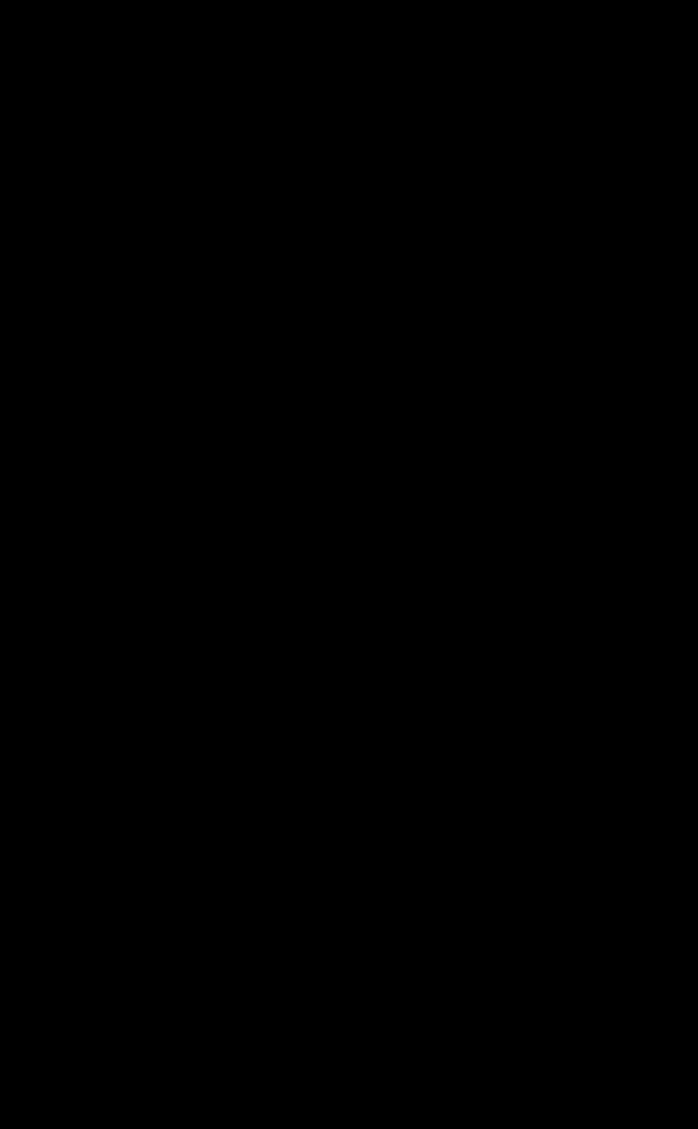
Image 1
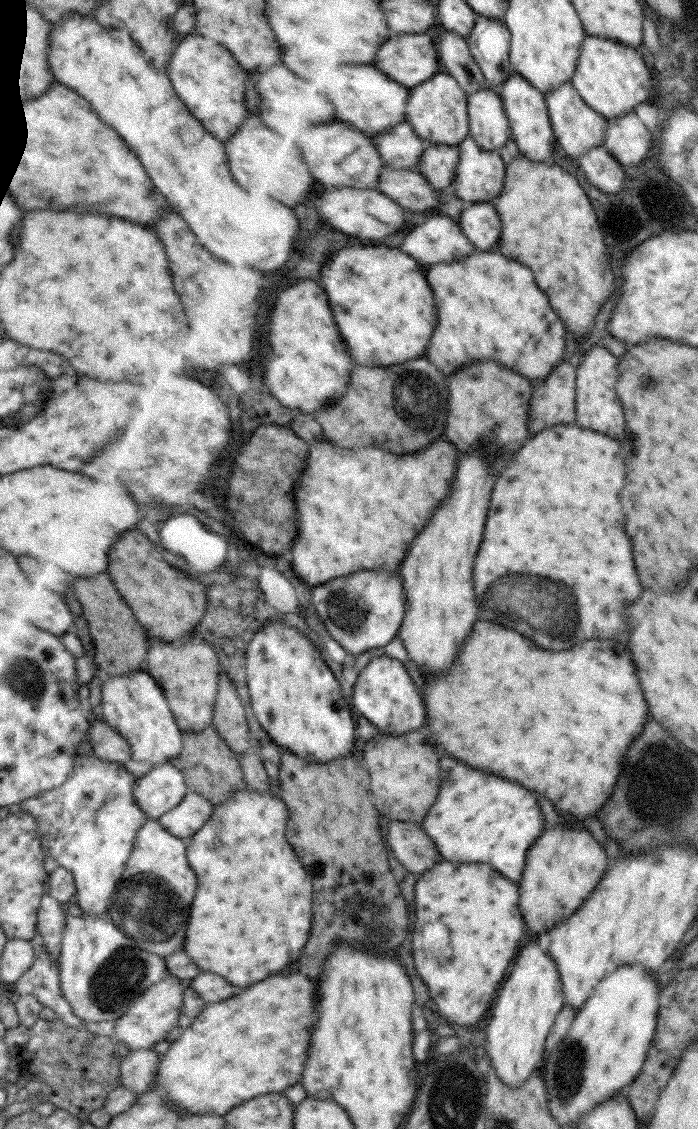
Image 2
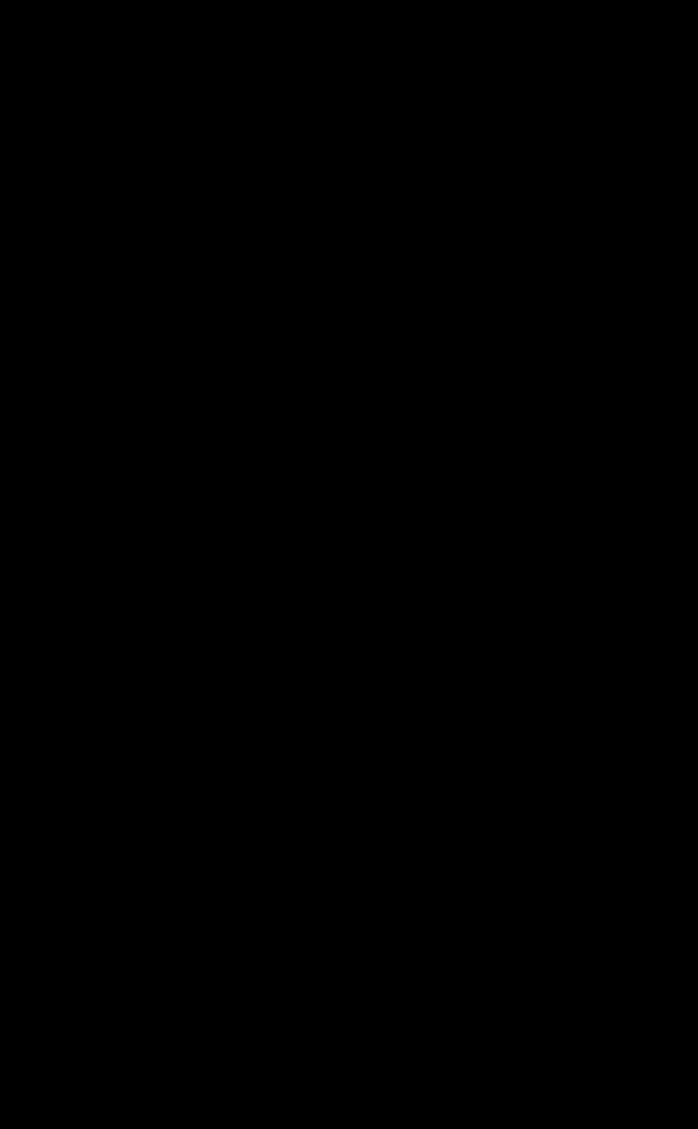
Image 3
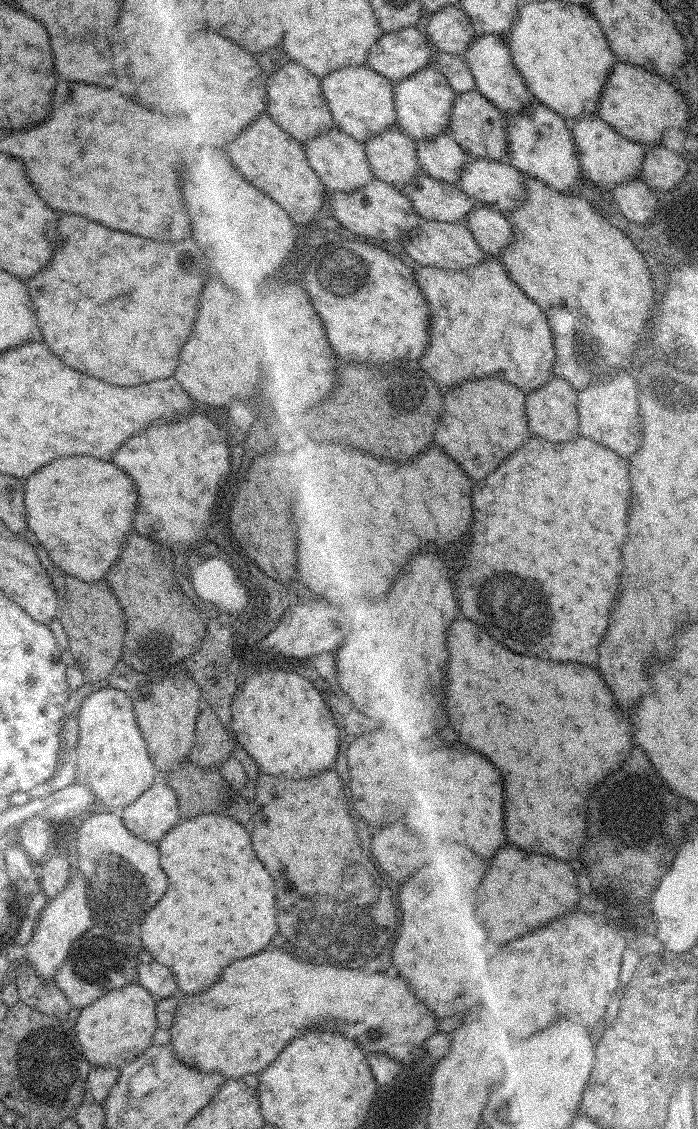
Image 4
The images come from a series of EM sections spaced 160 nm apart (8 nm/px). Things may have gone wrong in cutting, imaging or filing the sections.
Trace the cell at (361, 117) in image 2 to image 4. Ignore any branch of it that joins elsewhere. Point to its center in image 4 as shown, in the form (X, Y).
(364, 101)

